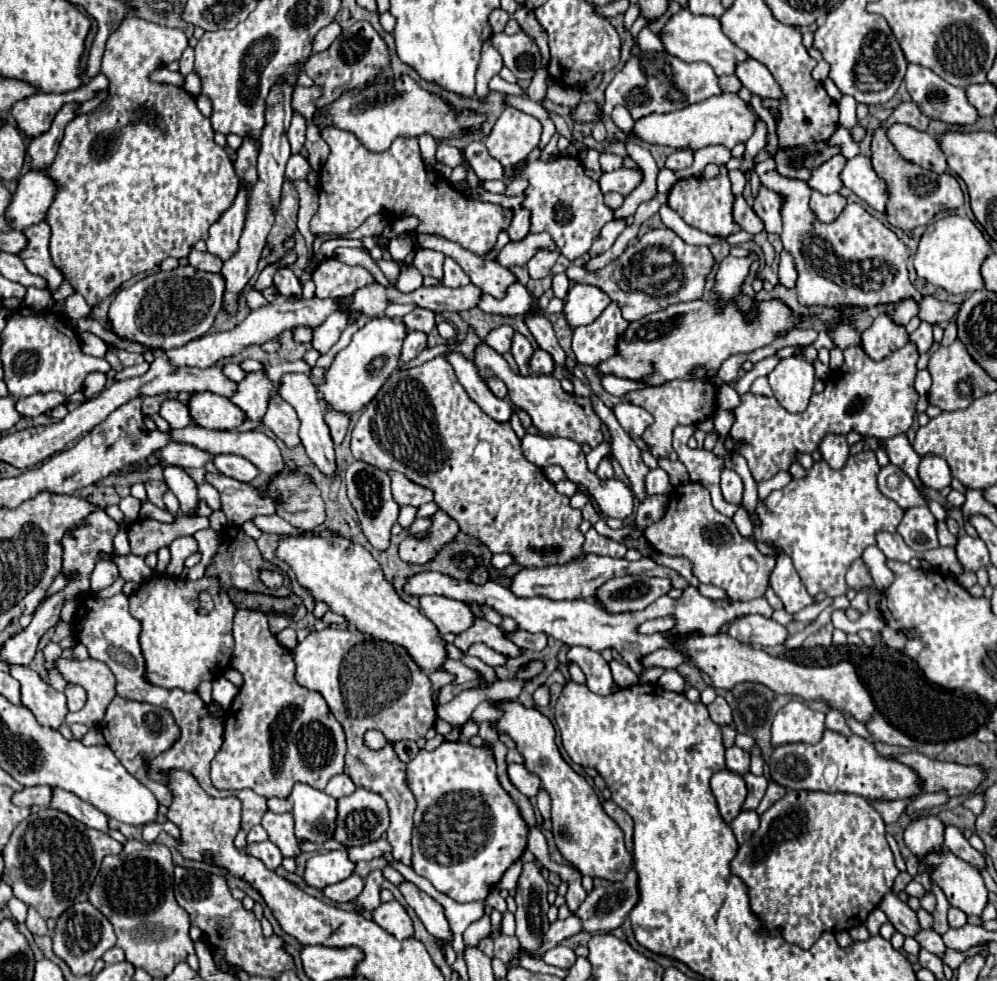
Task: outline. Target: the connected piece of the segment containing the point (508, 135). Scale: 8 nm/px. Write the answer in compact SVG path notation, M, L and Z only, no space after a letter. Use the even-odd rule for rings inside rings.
M505 109L485 139L487 151L501 165L509 167L527 157L541 137L541 123L519 109Z

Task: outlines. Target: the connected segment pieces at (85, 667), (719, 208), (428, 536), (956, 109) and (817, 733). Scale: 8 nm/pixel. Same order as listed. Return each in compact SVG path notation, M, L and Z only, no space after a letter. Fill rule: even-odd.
M59 659L57 669L61 671L67 683L77 683L87 691L85 707L81 711L69 712L68 714L72 715L65 717L65 722L59 727L65 738L73 739L70 730L70 725L73 723L83 723L89 729L95 729L99 725L107 705L115 697L115 677L105 663L95 659L85 659L85 661Z
M719 175L715 179L703 179L703 177L691 177L691 179L681 179L673 185L669 191L669 207L681 215L681 219L705 233L711 235L731 235L739 231L741 227L733 221L733 193L731 193L731 183L729 177Z
M445 511L433 515L433 525L423 537L407 537L399 547L399 557L407 563L427 563L431 561L445 543L453 541L459 533L459 523L449 519Z
M909 65L905 83L911 99L929 119L941 119L953 125L971 125L977 121L977 111L967 101L965 91L949 85L933 71L921 65Z
M801 699L781 707L771 725L771 745L817 743L825 731L825 715L809 709Z

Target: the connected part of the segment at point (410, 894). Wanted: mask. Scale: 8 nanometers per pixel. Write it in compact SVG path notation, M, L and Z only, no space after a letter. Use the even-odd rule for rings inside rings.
M405 881L399 887L399 891L403 893L403 897L409 903L409 907L419 915L419 919L425 925L425 929L433 937L439 937L439 939L451 943L453 931L451 931L451 927L449 927L449 923L445 919L443 907L435 899L431 899L427 893L423 893L421 889L417 889L413 883L409 883L409 881Z

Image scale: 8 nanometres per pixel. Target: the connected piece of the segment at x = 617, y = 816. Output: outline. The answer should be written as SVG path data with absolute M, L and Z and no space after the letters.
M605 801L603 809L621 827L621 831L625 833L625 845L627 845L629 853L633 853L633 819L621 807L617 807L613 801Z

